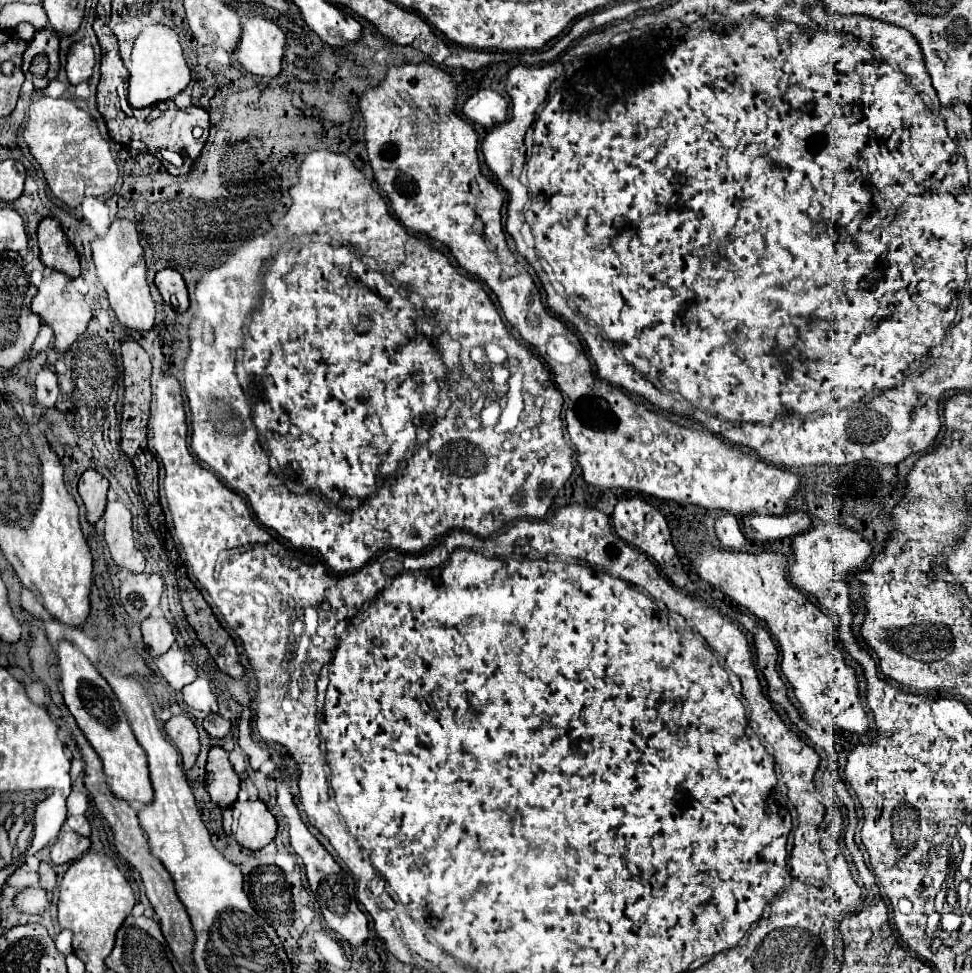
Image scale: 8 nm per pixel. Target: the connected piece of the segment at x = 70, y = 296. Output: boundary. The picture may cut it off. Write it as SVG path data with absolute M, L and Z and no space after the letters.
M51 270L43 278L43 282L39 284L39 290L37 290L37 294L31 302L31 310L35 314L39 314L41 320L53 328L55 346L57 346L59 352L65 352L85 332L85 328L91 320L91 302L89 302L89 298L79 294L73 288L73 280L65 272L59 272L59 270Z

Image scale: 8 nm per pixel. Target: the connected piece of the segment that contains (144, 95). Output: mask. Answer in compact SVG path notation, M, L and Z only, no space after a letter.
M149 24L137 36L133 46L133 62L129 68L129 104L133 108L147 108L167 98L175 98L191 80L183 58L179 34L165 24Z

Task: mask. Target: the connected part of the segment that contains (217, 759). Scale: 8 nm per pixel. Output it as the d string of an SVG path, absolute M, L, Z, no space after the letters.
M213 746L207 758L207 792L217 806L231 806L237 800L239 776L235 774L229 752L221 746Z

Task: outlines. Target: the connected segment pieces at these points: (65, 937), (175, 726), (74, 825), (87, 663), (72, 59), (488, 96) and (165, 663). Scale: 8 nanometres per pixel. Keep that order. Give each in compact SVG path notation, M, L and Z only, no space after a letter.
M61 930L59 936L57 936L57 940L55 940L57 950L63 952L65 956L73 952L73 950L71 950L71 938L73 938L73 932L71 932L71 930Z
M173 716L169 722L165 722L165 732L181 752L183 766L193 768L199 754L199 736L193 720L187 716Z
M79 814L79 816L69 816L69 818L65 820L65 824L67 824L67 828L71 828L71 830L75 830L75 832L81 832L83 836L89 836L89 834L91 834L89 820L87 820L83 814Z
M59 640L59 670L61 670L61 684L63 684L63 700L71 716L75 718L79 730L93 746L93 750L103 760L103 770L107 774L107 784L111 786L113 794L123 800L137 800L141 804L153 798L153 788L149 782L147 772L147 758L133 732L129 730L129 722L105 678L97 672L93 662L71 642Z
M81 42L71 44L69 54L67 54L67 78L71 84L79 84L79 82L87 82L91 78L95 66L95 54L93 48Z
M491 88L475 92L463 106L463 114L469 120L479 122L483 126L495 126L505 122L507 110L509 110L509 100Z
M181 648L167 650L163 656L155 660L155 664L163 678L169 682L169 686L177 692L197 678L197 670L187 662L187 656Z

